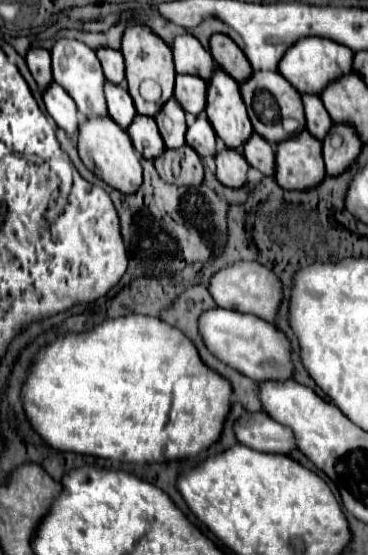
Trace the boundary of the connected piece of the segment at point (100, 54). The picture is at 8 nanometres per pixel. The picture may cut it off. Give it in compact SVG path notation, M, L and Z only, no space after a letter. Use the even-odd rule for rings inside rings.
M99 47L97 51L97 59L103 65L103 73L109 81L115 83L123 83L125 81L125 67L123 67L123 55L117 49L109 49L109 47Z

